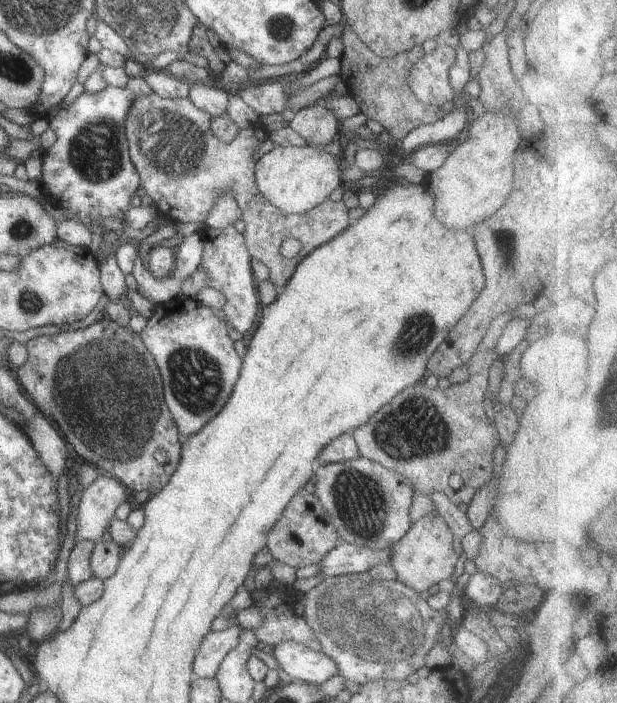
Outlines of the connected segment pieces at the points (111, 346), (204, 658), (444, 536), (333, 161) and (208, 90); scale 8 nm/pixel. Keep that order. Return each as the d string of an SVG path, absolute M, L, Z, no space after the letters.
M100 316L86 328L34 337L28 340L24 346L27 348L26 362L13 368L13 375L19 382L20 389L29 397L37 410L58 428L65 442L68 442L69 448L72 448L80 458L84 458L91 465L97 466L100 472L106 472L106 474L118 479L131 495L142 492L142 490L148 490L150 496L158 494L158 491L166 486L166 483L177 469L181 457L182 438L170 410L166 408L166 402L164 402L160 370L158 370L152 354L146 348L139 333L134 332L130 327L120 326L117 322L106 318L106 316Z
M236 622L225 630L210 631L204 636L193 660L193 671L197 678L215 678L224 657L239 645L243 630L246 629Z
M432 512L428 517L414 521L410 532L391 547L392 558L389 563L397 574L396 579L418 594L432 588L434 584L451 579L459 557L453 547L455 539L456 536L448 529L442 515L437 512Z
M275 146L255 163L255 181L258 190L273 208L301 215L324 202L333 190L342 185L341 168L337 159L318 146Z
M191 83L188 98L196 108L207 112L212 118L222 116L227 112L229 94L220 87L211 87L205 83Z

